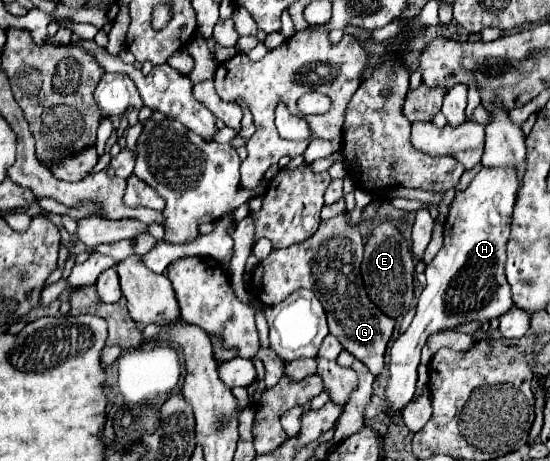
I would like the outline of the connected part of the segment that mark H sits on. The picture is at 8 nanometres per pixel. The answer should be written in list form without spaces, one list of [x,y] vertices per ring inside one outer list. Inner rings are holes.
[[[482,168],[470,182],[466,192],[456,192],[444,224],[444,246],[426,266],[428,284],[416,306],[410,328],[398,336],[390,350],[390,378],[386,384],[388,414],[402,412],[414,398],[416,368],[426,338],[440,330],[456,328],[468,320],[492,320],[508,312],[514,302],[510,284],[506,282],[506,236],[510,234],[510,216],[518,192],[518,174],[514,168]]]

